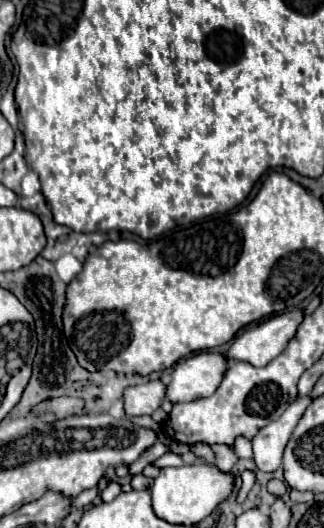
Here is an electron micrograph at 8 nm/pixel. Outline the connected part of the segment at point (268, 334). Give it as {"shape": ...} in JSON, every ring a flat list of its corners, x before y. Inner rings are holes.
{"shape":[[292,310,248,328,232,342,226,352,226,360,240,360,252,366,268,364,284,350,284,344,288,344,288,340,294,336,300,320,302,312]]}

